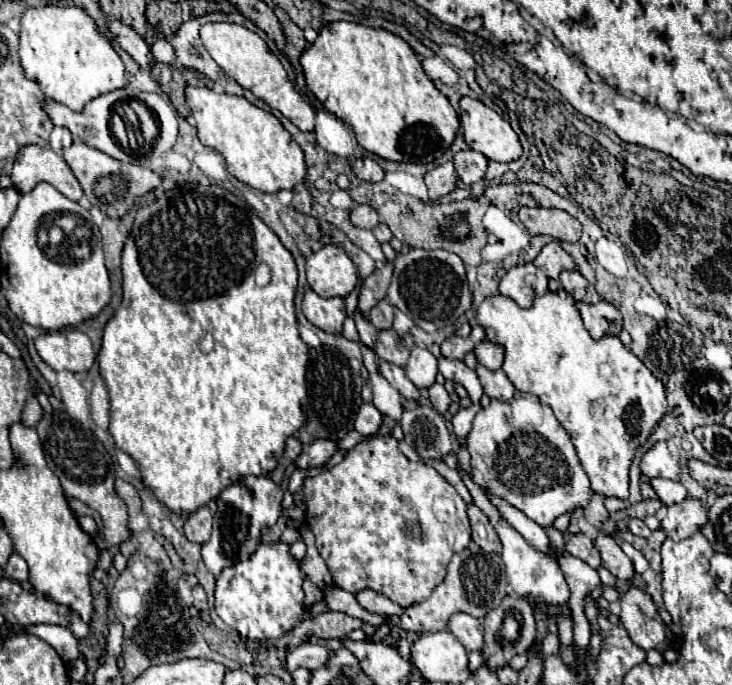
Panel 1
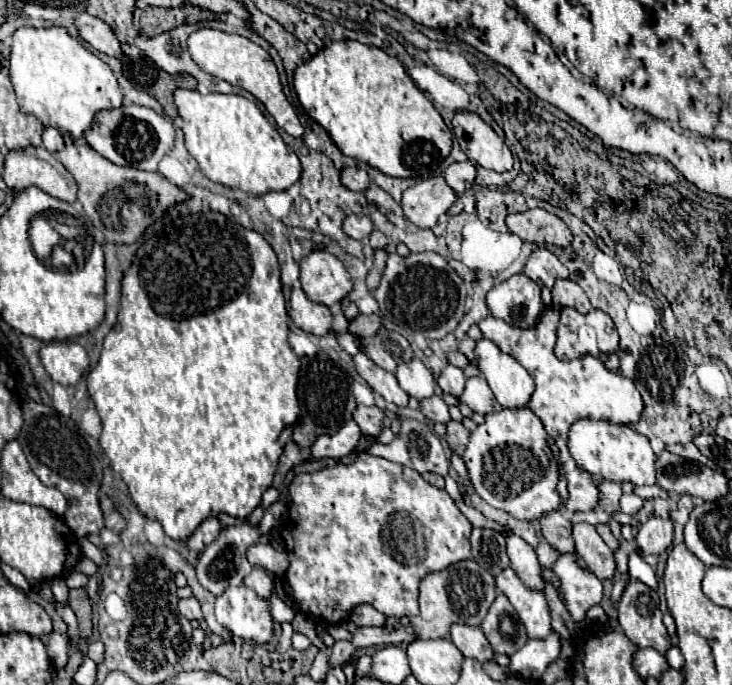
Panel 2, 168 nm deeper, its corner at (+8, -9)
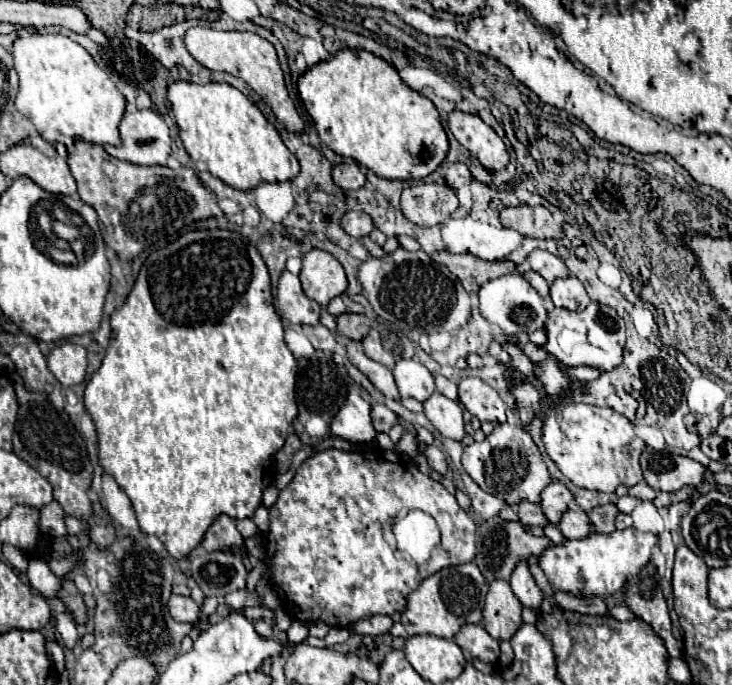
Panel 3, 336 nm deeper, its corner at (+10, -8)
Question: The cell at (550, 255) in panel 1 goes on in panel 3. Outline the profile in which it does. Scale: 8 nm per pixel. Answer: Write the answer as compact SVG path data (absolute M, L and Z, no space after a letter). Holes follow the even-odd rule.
M534 249L528 257L532 269L536 273L540 273L548 283L552 283L558 277L568 277L568 267L552 253L542 251L542 249Z

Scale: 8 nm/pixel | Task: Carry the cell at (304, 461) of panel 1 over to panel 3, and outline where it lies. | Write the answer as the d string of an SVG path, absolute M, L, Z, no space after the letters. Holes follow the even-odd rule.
M356 383L350 385L344 405L336 413L330 425L332 437L342 437L352 443L368 443L376 437L376 429L370 419L370 401L364 395L364 389Z

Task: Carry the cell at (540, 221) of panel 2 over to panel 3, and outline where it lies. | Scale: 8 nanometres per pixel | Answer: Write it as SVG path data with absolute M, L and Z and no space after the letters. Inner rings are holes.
M506 207L500 211L500 223L504 227L516 229L518 233L526 235L526 237L536 237L536 239L560 239L562 237L562 229L560 225L554 221L552 213L542 207Z

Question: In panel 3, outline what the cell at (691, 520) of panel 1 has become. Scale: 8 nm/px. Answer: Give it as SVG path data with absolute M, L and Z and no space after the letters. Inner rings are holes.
M634 527L612 531L612 533L590 533L584 539L564 539L564 543L550 543L538 557L538 567L548 577L548 583L556 591L592 597L610 597L624 589L628 577L640 573L640 569L650 561L652 547L658 537L652 533L640 533Z

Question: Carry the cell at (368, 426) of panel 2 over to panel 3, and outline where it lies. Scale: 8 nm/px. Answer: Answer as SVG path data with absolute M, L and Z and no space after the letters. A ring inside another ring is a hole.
M374 405L372 407L372 423L374 423L376 431L388 433L390 427L398 423L398 415L394 411L390 411L386 405Z

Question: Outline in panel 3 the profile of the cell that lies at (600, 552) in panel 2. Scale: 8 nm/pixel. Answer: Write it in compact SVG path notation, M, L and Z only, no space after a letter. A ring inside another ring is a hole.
M566 509L560 519L560 531L564 537L586 537L594 531L588 515L580 509Z

